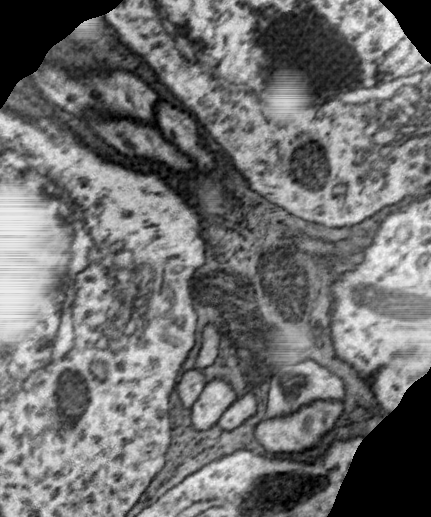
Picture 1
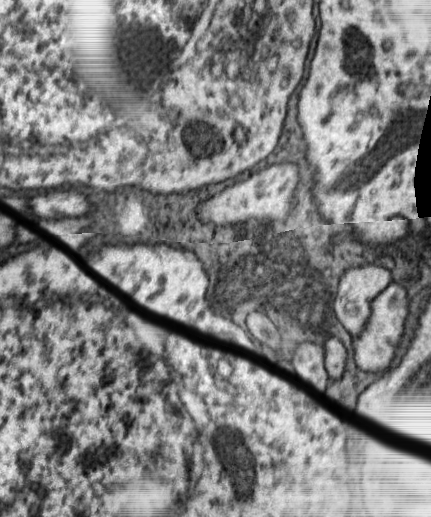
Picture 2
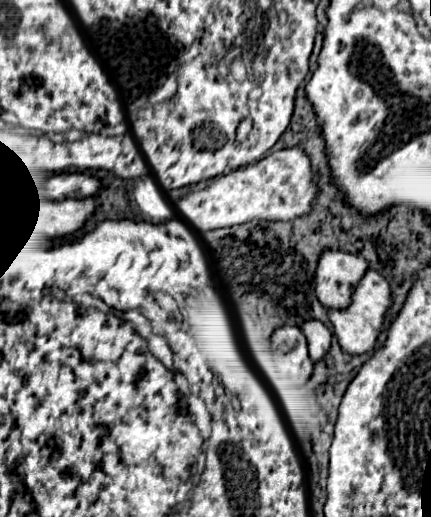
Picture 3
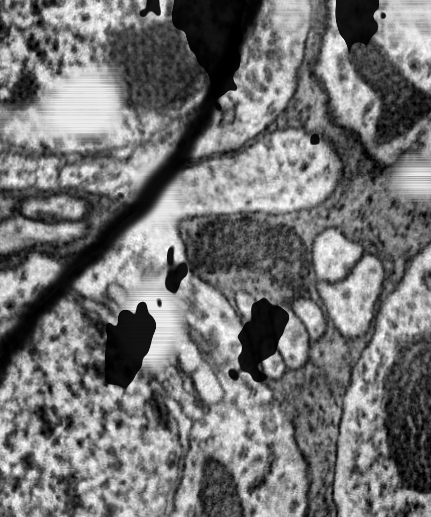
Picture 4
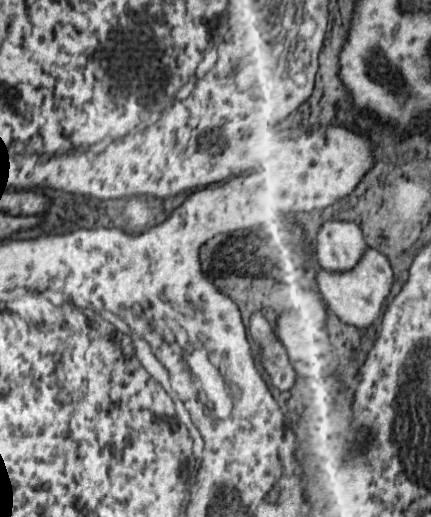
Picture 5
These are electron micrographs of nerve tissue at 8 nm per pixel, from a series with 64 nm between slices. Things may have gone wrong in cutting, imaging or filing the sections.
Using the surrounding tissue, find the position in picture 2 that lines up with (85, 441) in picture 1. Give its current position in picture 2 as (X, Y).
(268, 470)

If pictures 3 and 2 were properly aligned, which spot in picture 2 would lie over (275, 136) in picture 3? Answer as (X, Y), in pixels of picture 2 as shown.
(269, 142)

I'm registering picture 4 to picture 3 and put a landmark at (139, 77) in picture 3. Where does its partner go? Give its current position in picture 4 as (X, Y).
(170, 84)

